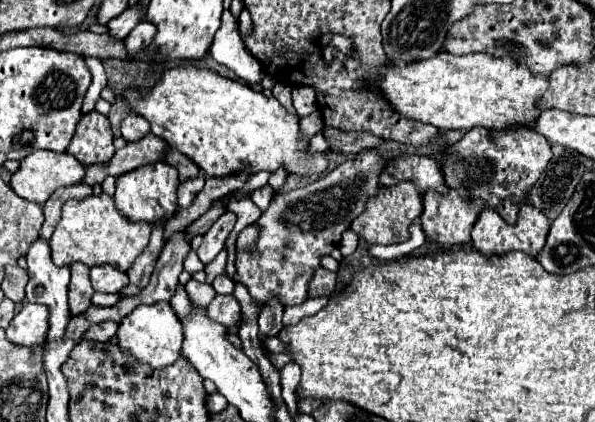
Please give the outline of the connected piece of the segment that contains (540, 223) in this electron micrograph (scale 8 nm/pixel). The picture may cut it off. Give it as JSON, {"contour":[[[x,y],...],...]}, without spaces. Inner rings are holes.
{"contour":[[[524,203],[524,207],[520,207],[516,225],[504,223],[504,219],[500,219],[500,215],[496,215],[496,211],[486,209],[486,211],[480,213],[480,217],[478,217],[478,221],[472,229],[472,247],[488,259],[494,257],[494,255],[506,255],[506,253],[512,253],[512,251],[522,251],[522,253],[536,259],[538,253],[542,251],[544,243],[546,243],[548,229],[550,229],[550,221],[546,219],[546,215],[536,211],[530,203]]]}

